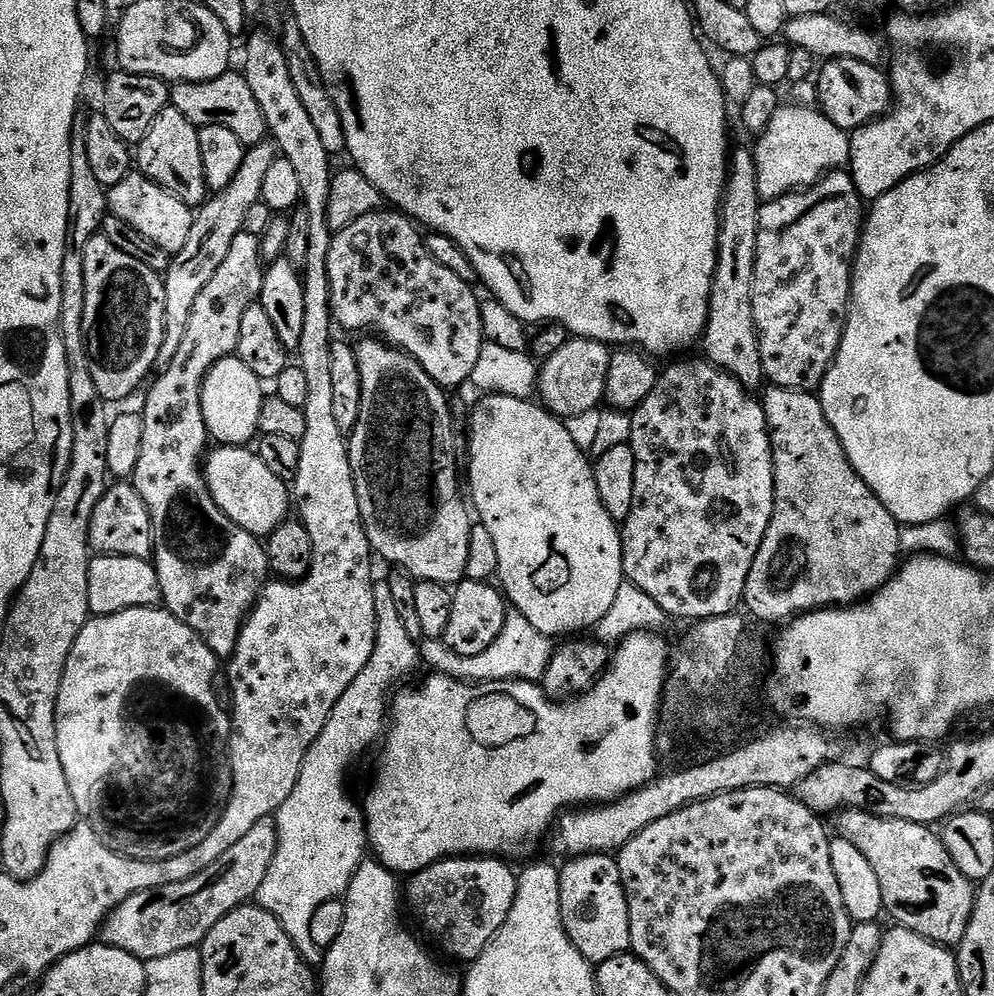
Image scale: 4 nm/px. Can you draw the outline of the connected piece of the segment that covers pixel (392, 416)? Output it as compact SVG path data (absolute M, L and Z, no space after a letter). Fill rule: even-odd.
M364 338L361 344L355 345L356 357L358 358L358 374L362 374L362 410L358 414L358 422L354 430L347 437L348 457L350 458L350 470L354 474L354 490L358 490L358 506L362 514L364 529L368 535L368 541L373 553L380 556L388 564L396 564L399 571L405 576L412 577L419 582L438 582L455 586L465 579L466 557L470 554L470 534L472 533L473 517L470 515L469 505L460 497L462 492L462 472L456 469L456 432L452 429L452 412L448 409L448 400L445 389L440 388L422 366L410 354L406 354L400 348L389 346L379 338Z

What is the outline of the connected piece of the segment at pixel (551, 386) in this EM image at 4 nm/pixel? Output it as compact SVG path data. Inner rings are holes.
M570 338L562 350L558 350L558 354L550 354L550 358L539 365L538 396L543 407L553 416L561 418L597 411L604 399L606 370L610 370L611 357L612 352L607 344L600 344L597 340Z

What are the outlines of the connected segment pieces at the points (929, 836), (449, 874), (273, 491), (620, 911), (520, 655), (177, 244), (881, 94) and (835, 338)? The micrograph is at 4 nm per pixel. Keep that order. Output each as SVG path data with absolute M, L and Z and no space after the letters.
M860 808L837 811L834 818L835 835L846 838L846 842L866 854L882 885L885 913L892 915L899 927L914 930L922 938L958 946L966 934L966 926L970 926L977 885L954 866L954 858L950 858L943 839L937 833L935 836L927 824L882 818Z
M479 854L473 855L471 858L468 856L458 856L455 858L445 858L439 860L436 864L430 865L428 868L423 868L420 872L411 873L410 879L412 880L409 884L406 884L406 904L412 907L412 912L414 915L420 919L420 924L449 952L452 956L457 956L460 960L465 960L465 962L471 962L476 960L482 954L482 950L486 950L486 946L494 938L494 934L498 934L498 930L502 926L502 922L506 922L506 914L510 914L510 906L514 906L514 898L516 897L516 885L518 883L517 873L511 872L504 864L503 859L494 856L482 856Z
M213 447L203 461L202 471L214 502L218 502L226 518L238 522L238 526L242 526L242 530L246 530L251 536L267 538L289 519L289 485L282 478L278 478L278 474L273 474L251 447Z
M602 852L578 856L560 868L560 917L568 937L587 960L599 966L606 958L629 951L630 914L622 886L622 874L615 859Z
M509 611L506 622L502 626L502 634L482 650L477 656L453 656L444 646L443 639L425 639L419 645L420 658L425 665L432 667L436 674L453 676L456 680L483 682L486 680L530 680L539 681L544 675L546 666L554 651L553 637L542 634L522 618L518 611Z
M138 170L129 172L118 186L107 189L107 193L109 213L122 218L126 226L134 226L134 230L150 238L154 246L162 246L162 250L170 254L178 253L182 246L186 246L190 230L194 227L193 205L182 202L182 198L170 194L170 190L158 186L158 182L146 178Z
M854 58L823 61L814 77L815 103L834 126L851 134L871 120L879 120L892 107L892 82L882 73L880 68L866 66L866 62L854 62Z
M848 170L830 172L808 188L761 203L752 305L762 370L769 385L815 393L826 378L848 321L848 305L852 303L852 266L856 263L856 251L860 249L865 219L866 201L858 194Z

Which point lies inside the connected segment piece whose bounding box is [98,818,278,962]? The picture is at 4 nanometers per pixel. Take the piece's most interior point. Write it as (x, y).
(149, 924)

